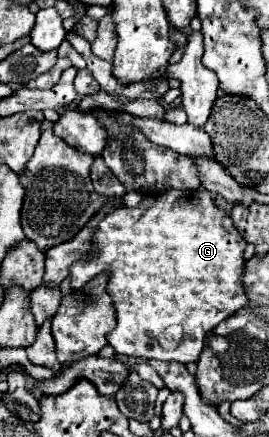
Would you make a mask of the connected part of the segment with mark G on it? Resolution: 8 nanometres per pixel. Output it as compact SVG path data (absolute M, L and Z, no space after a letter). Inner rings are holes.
M200 188L194 192L184 192L184 190L166 190L162 194L148 194L140 206L136 208L118 208L110 214L106 214L102 218L102 222L98 224L98 230L94 232L92 242L98 242L98 258L86 262L84 256L70 268L70 280L72 280L72 290L80 290L84 288L86 280L90 280L92 276L100 274L102 270L110 272L110 280L108 280L108 294L114 302L116 308L116 328L110 332L108 336L108 344L118 352L118 354L126 354L126 356L140 356L140 358L156 358L156 360L178 360L178 362L196 362L204 350L204 340L206 336L226 318L230 318L232 314L236 314L240 308L248 306L248 296L244 292L242 286L242 272L244 272L244 248L246 248L246 240L234 230L232 226L232 218L214 204L214 200L210 198L210 192Z

